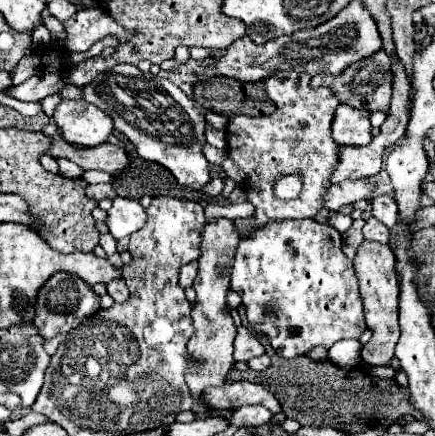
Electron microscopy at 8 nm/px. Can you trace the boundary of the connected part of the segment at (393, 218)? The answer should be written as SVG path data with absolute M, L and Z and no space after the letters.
M375 195L371 199L371 211L373 211L373 217L387 227L393 227L397 223L399 207L391 195Z

